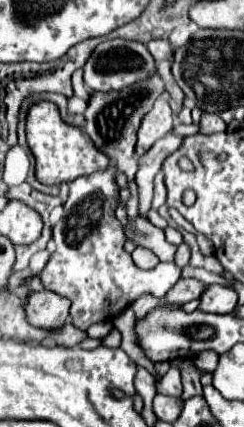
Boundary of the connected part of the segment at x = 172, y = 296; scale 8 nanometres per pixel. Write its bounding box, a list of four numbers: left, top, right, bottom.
[163,279,207,305]

